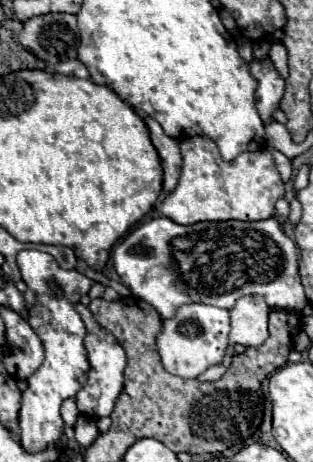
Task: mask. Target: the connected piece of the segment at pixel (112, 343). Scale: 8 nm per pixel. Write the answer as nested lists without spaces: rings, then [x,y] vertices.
[[[76,303],[76,311],[80,313],[84,325],[86,325],[86,339],[84,339],[84,345],[86,345],[86,351],[88,351],[88,363],[90,363],[90,371],[88,371],[88,383],[78,391],[76,395],[76,407],[78,411],[88,417],[88,419],[94,419],[98,421],[100,417],[110,417],[122,389],[124,389],[124,367],[126,367],[126,353],[122,349],[122,345],[118,343],[118,339],[106,331],[104,327],[100,327],[92,313],[88,311],[86,305],[82,303]]]

